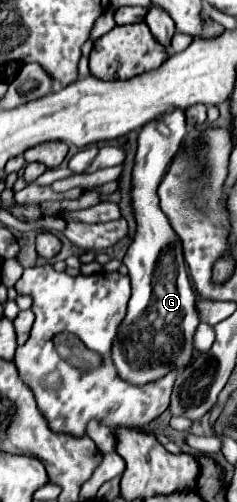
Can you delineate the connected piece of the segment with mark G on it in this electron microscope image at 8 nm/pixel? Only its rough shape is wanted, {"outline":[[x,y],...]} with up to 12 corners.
{"outline":[[184,110],[138,136],[124,256],[132,298],[112,344],[122,380],[180,370],[200,324],[180,238],[156,194]]}

